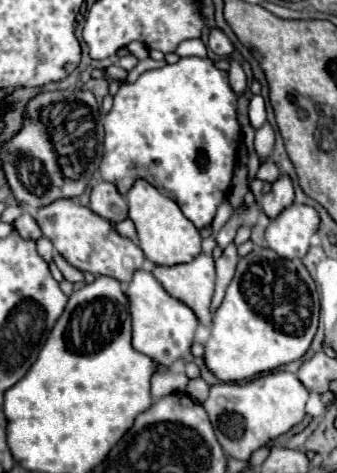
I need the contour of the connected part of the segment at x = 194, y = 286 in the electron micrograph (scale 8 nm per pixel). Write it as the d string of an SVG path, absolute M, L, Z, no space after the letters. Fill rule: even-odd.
M201 253L191 263L155 267L151 273L171 297L193 309L201 325L211 327L211 297L215 283L215 261L211 255Z

